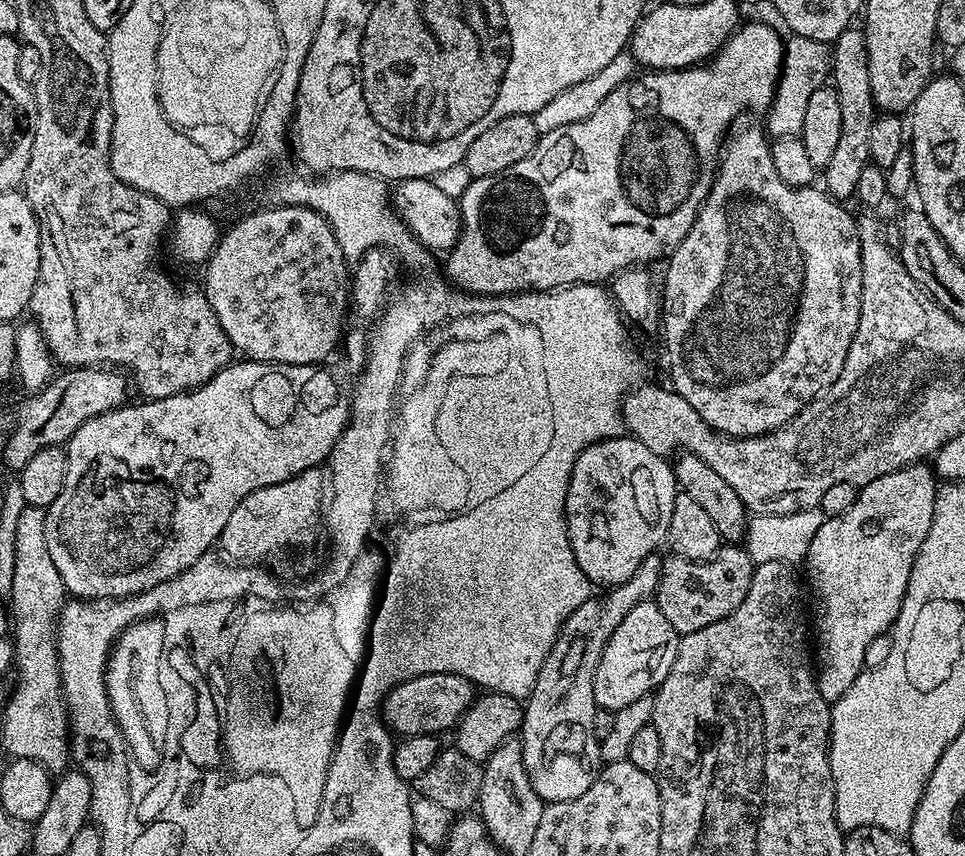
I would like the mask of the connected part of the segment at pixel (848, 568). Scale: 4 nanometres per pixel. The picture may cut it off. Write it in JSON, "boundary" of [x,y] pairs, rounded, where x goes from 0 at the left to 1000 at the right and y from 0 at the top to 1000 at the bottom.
{"boundary":[[[961,541],[940,542],[938,547],[894,567],[887,576],[885,591],[881,591],[877,600],[854,606],[848,624],[844,624],[835,660],[837,678],[854,709],[854,721],[844,729],[844,748],[850,751],[850,771],[848,766],[845,782],[846,800],[852,815],[868,819],[877,806],[881,806],[881,801],[885,801],[885,792],[896,784],[895,770],[904,751],[928,728],[951,643],[955,643],[955,633],[960,633],[960,624],[964,624],[971,574],[972,557]]]}

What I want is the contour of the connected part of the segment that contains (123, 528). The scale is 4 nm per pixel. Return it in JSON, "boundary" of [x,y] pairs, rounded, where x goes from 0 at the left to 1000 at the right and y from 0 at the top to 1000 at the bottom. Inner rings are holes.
{"boundary":[[[254,419],[253,425],[245,424],[237,424],[222,442],[218,442],[207,453],[200,453],[198,458],[187,458],[183,463],[173,463],[167,467],[149,467],[145,472],[134,471],[117,481],[98,486],[81,498],[79,506],[70,513],[68,563],[64,563],[64,577],[60,577],[60,582],[56,582],[56,586],[47,597],[46,609],[48,643],[52,643],[52,653],[60,671],[64,671],[66,690],[72,697],[88,703],[119,703],[134,696],[145,696],[160,685],[188,673],[195,664],[200,664],[206,654],[217,648],[216,639],[219,636],[221,639],[227,632],[238,600],[242,600],[242,591],[247,591],[251,582],[335,543],[343,533],[344,523],[356,505],[361,487],[365,484],[365,465],[362,454],[356,454],[354,445],[347,444],[336,428],[272,425],[268,421],[259,419]]]}

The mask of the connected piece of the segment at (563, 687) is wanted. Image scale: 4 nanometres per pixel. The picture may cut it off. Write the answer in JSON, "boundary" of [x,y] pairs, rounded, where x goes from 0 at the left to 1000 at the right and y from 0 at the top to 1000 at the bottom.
{"boundary":[[[680,647],[672,650],[652,678],[603,703],[603,708],[587,722],[566,773],[562,773],[558,797],[545,819],[537,863],[549,918],[553,918],[560,933],[568,939],[587,937],[599,932],[599,928],[607,928],[622,904],[624,889],[622,864],[618,859],[620,828],[616,820],[616,787],[628,752],[636,736],[640,736],[645,722],[649,722],[649,717],[665,701],[679,697],[686,676],[686,654],[682,651]]]}

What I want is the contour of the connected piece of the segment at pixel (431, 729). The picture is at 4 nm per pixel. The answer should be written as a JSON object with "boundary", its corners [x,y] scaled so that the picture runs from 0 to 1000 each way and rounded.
{"boundary":[[[455,785],[430,790],[411,799],[398,815],[396,840],[411,861],[452,860],[463,853],[472,852],[477,840],[485,833],[495,808],[481,790]]]}

